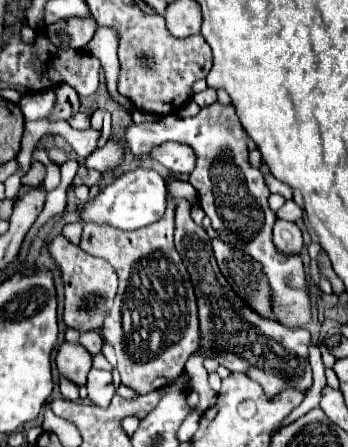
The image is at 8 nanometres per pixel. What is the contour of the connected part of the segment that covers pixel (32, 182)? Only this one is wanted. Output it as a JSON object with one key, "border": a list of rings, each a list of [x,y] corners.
{"border":[[[33,162],[32,169],[22,177],[22,183],[24,185],[30,185],[30,187],[38,187],[44,179],[44,165],[40,162]]]}

